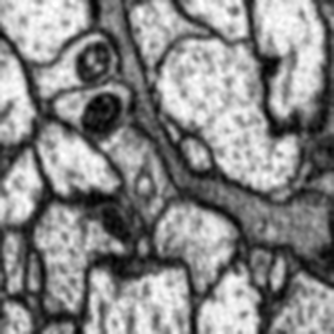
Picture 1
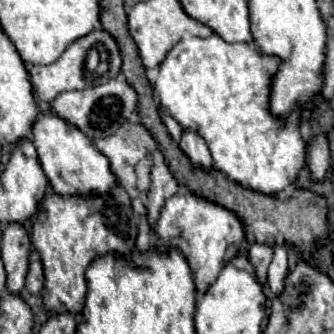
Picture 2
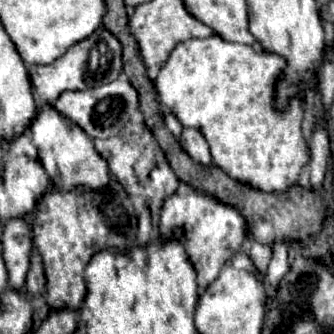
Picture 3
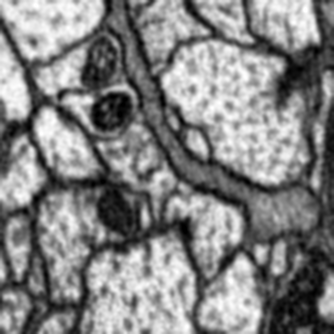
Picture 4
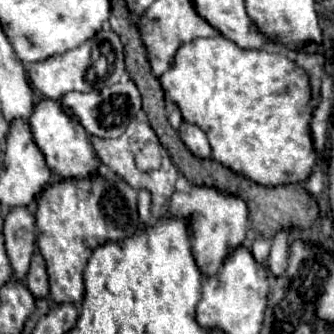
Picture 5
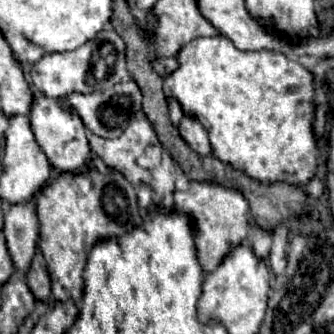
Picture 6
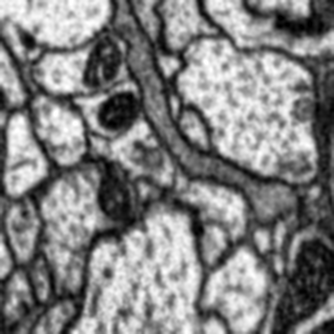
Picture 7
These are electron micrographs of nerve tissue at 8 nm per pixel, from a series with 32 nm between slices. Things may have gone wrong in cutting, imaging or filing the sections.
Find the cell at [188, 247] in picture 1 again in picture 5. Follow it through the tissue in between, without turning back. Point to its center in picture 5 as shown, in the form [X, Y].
[219, 221]

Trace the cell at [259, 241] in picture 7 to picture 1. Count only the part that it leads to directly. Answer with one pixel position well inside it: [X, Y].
[260, 258]

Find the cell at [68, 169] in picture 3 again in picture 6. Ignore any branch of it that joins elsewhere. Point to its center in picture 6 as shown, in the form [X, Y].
[61, 132]

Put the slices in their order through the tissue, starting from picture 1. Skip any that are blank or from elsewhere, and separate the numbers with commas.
1, 2, 3, 4, 5, 6, 7

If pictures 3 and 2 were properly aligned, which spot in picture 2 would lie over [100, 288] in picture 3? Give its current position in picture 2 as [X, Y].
[100, 288]

